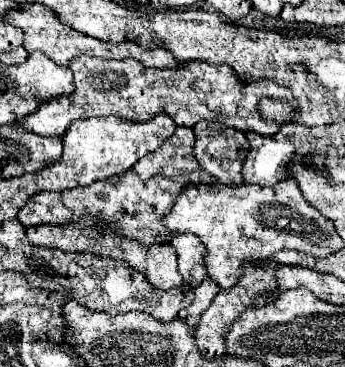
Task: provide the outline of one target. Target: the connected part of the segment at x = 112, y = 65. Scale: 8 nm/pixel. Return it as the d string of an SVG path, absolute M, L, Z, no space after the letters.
M80 55L70 61L70 69L74 73L76 91L70 93L68 97L52 97L52 101L44 101L44 105L36 107L36 113L32 113L32 117L22 117L20 121L16 121L18 127L28 129L36 135L62 137L68 131L68 125L78 119L114 115L114 117L122 117L122 119L130 119L130 121L146 121L146 119L150 121L150 117L156 117L158 113L168 113L176 125L184 125L184 127L194 127L200 119L206 119L206 121L218 119L224 125L240 129L240 131L252 129L256 133L276 133L280 129L280 125L274 121L264 121L260 117L258 105L256 105L258 99L264 95L264 97L286 99L292 105L296 105L296 101L292 99L292 93L286 87L280 87L272 81L256 81L256 83L240 85L240 81L236 79L236 73L228 65L212 67L204 61L190 61L188 65L180 67L180 69L156 69L156 67L144 67L144 65L136 63L134 59L106 61L106 59L92 59L88 55Z

